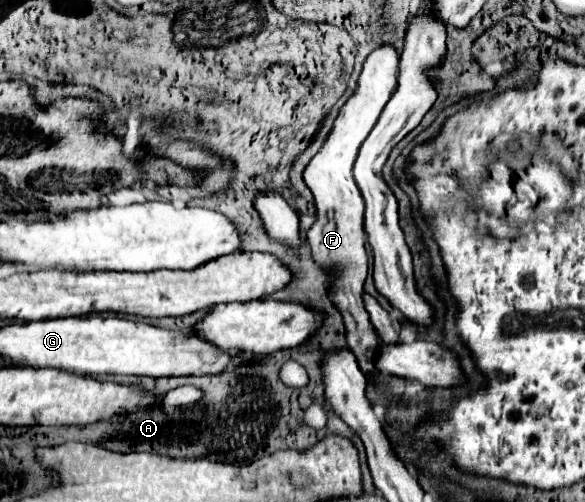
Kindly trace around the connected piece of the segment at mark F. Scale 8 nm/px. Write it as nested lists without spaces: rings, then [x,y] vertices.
[[[394,44],[378,46],[364,62],[362,74],[358,78],[354,94],[348,102],[340,108],[330,134],[326,136],[318,154],[308,162],[304,170],[304,182],[314,196],[316,206],[316,220],[308,230],[308,244],[312,248],[312,258],[320,268],[330,272],[332,282],[328,286],[330,302],[340,310],[344,324],[346,324],[346,340],[348,347],[357,357],[360,369],[365,375],[374,370],[372,358],[376,346],[380,344],[376,330],[368,320],[368,312],[362,304],[362,284],[368,274],[366,266],[366,250],[364,250],[364,200],[352,176],[352,166],[358,154],[360,144],[370,134],[372,126],[376,124],[386,100],[390,98],[392,90],[396,88],[396,74],[398,74],[400,54]]]

